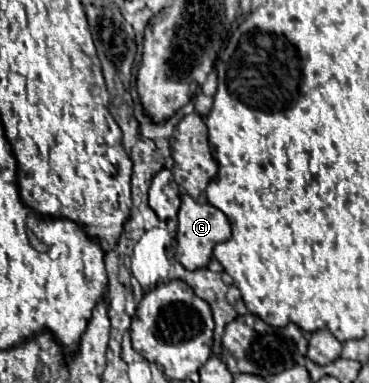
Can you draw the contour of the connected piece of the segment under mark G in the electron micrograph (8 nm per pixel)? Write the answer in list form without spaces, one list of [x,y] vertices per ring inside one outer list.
[[[182,194],[182,206],[178,210],[178,246],[176,246],[176,260],[186,268],[186,270],[200,270],[206,268],[210,258],[212,258],[212,250],[218,242],[226,242],[230,240],[232,232],[230,232],[230,222],[228,218],[214,206],[210,204],[198,204],[196,200],[192,200],[188,194]]]

